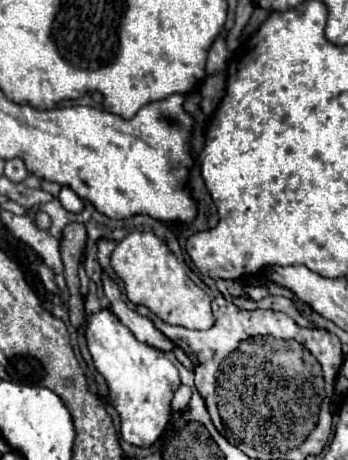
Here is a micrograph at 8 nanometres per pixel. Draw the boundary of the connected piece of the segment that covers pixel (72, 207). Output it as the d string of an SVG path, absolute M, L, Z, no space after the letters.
M62 188L60 190L60 202L62 202L62 206L64 208L68 208L68 212L80 212L80 208L84 208L84 200L82 198L78 198L70 188Z

